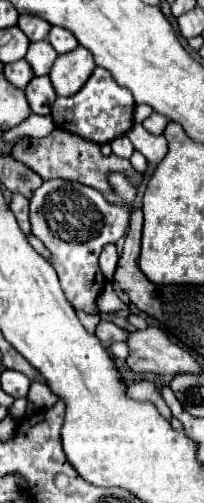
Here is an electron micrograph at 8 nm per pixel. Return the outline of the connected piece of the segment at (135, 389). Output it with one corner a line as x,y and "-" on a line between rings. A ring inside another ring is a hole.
135,382
131,386
127,386
127,396
129,398
135,398
139,402
153,402
155,408
159,410
159,414
165,418
165,420
171,420
171,410
167,408
167,404
161,400
161,394
157,390
157,386
153,382

